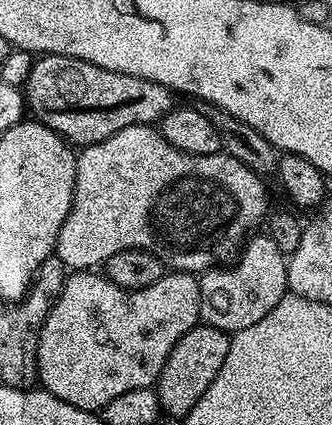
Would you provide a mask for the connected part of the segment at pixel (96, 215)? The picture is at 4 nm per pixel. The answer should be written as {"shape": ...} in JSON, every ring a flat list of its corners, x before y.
{"shape":[[132,125,77,152,74,200,54,249,71,272,101,268,112,253,124,249,144,249,176,271,208,271,233,260,251,232,261,228,261,223,263,226,271,210,266,183,258,172,228,154,184,153,173,147,157,126]]}

